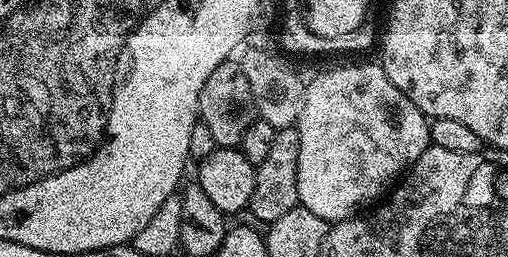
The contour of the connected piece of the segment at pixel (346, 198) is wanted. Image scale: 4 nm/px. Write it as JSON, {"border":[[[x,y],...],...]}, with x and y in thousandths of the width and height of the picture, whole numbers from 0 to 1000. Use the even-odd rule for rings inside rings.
{"border":[[[742,241],[687,249],[681,265],[632,280],[598,339],[594,436],[581,486],[589,521],[585,790],[612,817],[612,833],[628,833],[628,848],[644,864],[687,856],[748,782],[783,712],[791,673],[811,658],[825,599],[846,572],[846,471],[817,412],[817,397],[809,397],[809,381],[801,381],[801,366],[793,366],[770,304],[762,304]]]}

